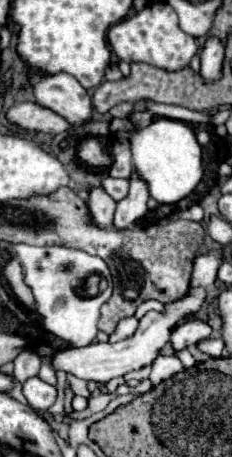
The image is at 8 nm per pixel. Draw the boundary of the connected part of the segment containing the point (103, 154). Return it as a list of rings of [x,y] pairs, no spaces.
[[[96,136],[84,137],[78,141],[77,160],[82,165],[95,168],[108,168],[112,162],[110,154],[104,150]]]

